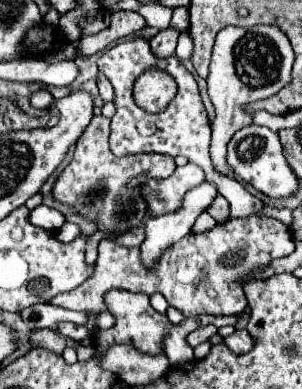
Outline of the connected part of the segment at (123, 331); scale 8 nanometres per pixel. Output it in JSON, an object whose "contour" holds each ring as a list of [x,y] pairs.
{"contour":[[[109,291],[105,295],[105,303],[109,307],[109,313],[115,317],[115,327],[107,329],[107,331],[101,331],[97,329],[95,333],[95,345],[99,351],[105,351],[109,349],[111,345],[117,345],[117,343],[129,343],[145,353],[163,353],[161,349],[161,343],[163,343],[163,337],[169,333],[169,329],[173,327],[169,323],[169,319],[163,315],[163,313],[157,313],[151,305],[149,305],[149,297],[147,295],[141,295],[141,293],[129,293],[129,291]]]}

